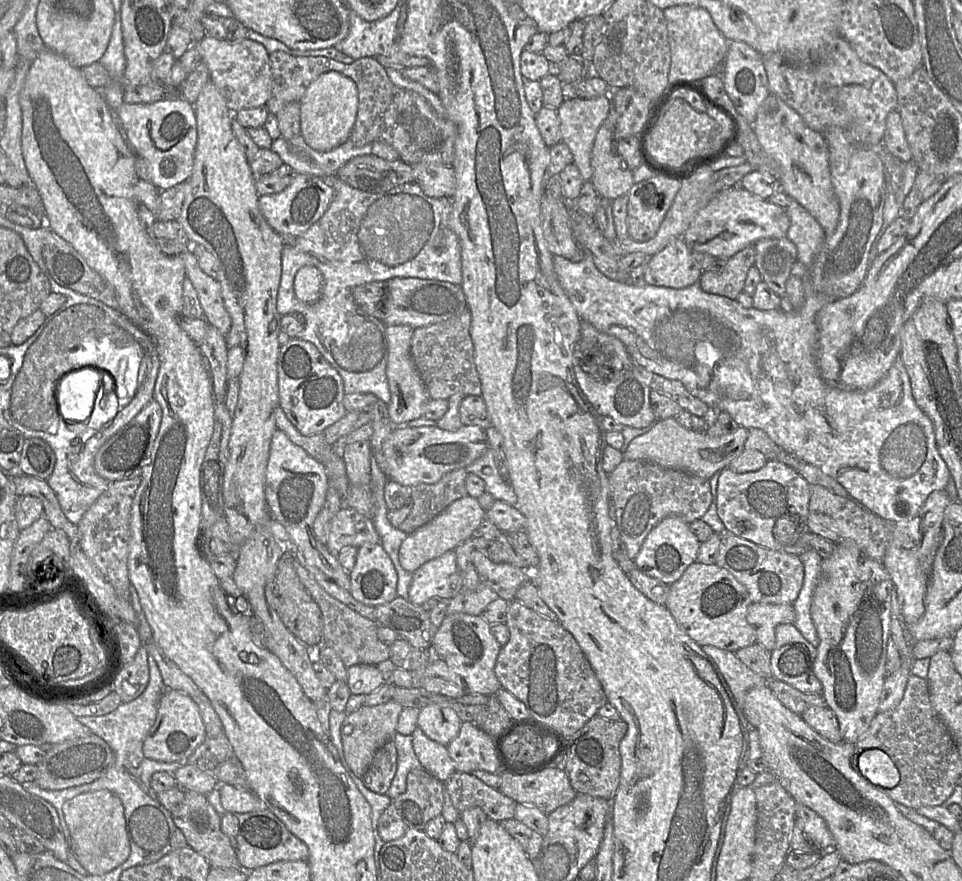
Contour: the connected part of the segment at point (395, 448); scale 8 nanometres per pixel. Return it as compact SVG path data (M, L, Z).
M437 425L397 426L390 432L382 445L388 479L407 487L421 483L434 484L446 473L470 465L486 449L485 430L478 426L464 425L455 431L442 430Z

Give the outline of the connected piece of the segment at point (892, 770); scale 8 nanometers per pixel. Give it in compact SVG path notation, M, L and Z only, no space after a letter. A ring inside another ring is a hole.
M872 748L861 752L857 757L857 769L876 787L894 788L900 780L900 773L889 755Z

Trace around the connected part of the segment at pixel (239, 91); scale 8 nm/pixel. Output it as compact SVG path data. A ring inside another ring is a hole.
M206 35L196 43L196 47L201 61L208 67L210 81L223 96L232 113L266 105L272 90L272 72L270 54L262 44L248 38L229 42Z

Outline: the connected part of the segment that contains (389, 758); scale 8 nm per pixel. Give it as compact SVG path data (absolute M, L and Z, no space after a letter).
M389 740L375 753L373 760L361 780L366 788L387 794L397 770L397 750L393 740Z

